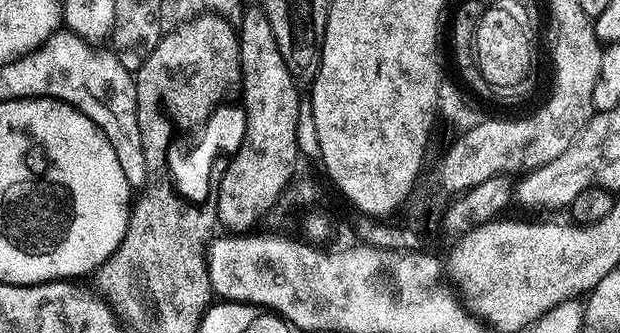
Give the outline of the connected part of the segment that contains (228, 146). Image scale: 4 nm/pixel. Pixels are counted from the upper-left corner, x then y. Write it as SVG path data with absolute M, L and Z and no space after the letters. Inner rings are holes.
M225 104L214 111L202 128L205 132L203 138L196 146L187 147L184 144L171 145L167 148L165 162L172 178L174 188L185 200L201 205L212 192L210 175L212 163L218 153L231 155L240 149L245 139L245 113L239 104Z

